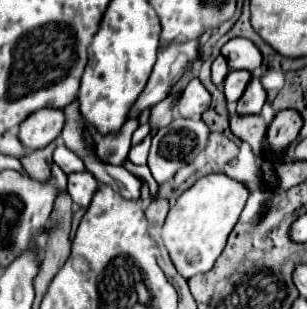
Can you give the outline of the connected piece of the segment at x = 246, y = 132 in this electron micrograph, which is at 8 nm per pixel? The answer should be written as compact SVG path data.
M230 112L228 114L228 122L230 122L230 130L232 130L232 134L234 136L238 136L240 140L244 140L244 142L248 142L250 146L252 146L252 150L256 152L256 156L258 156L258 152L262 152L262 136L266 136L266 124L264 124L264 118L260 116L260 114L248 114L248 116L242 116L242 114L238 114L238 112Z

